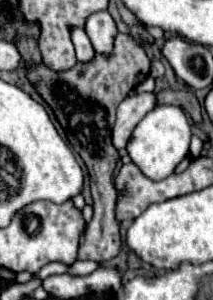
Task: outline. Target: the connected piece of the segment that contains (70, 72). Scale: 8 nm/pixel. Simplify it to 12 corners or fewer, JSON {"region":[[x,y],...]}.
{"region":[[130,35],[72,69],[26,67],[90,171],[80,259],[120,251],[118,103],[148,77]]}

